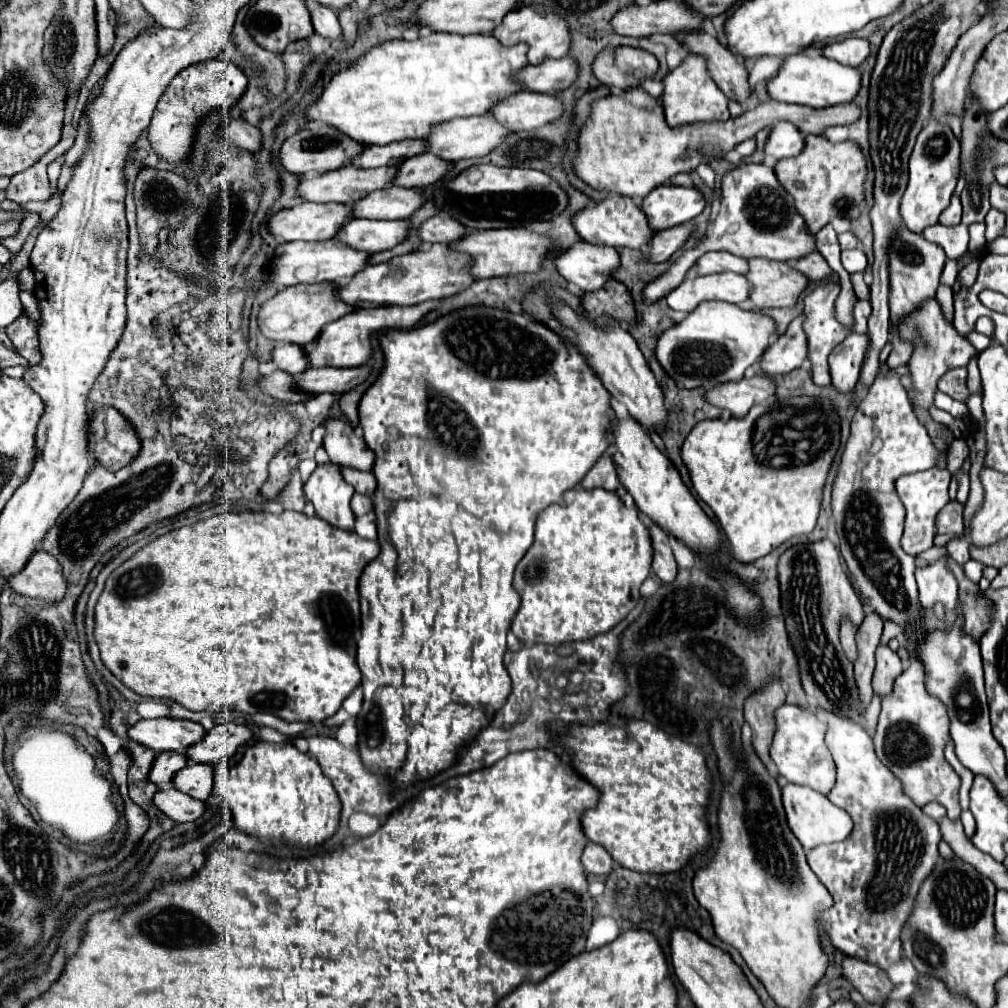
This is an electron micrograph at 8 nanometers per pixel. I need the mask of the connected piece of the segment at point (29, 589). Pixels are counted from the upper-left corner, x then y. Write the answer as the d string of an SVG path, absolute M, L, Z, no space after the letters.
M38 548L30 556L30 562L26 562L22 572L18 572L14 578L8 578L8 586L14 588L18 594L56 602L64 596L66 580L56 558Z

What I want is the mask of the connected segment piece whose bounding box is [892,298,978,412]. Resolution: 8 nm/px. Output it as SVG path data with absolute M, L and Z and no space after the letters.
M936 298L922 302L922 306L918 306L914 312L902 316L900 322L894 324L892 328L900 340L912 344L912 348L914 348L914 352L908 360L908 370L910 370L910 378L912 378L912 388L908 394L912 398L914 408L928 412L934 406L938 378L942 378L942 374L946 374L946 370L966 366L968 360L978 352L966 338L962 338L958 334L958 330L954 330L954 324L944 318L944 312Z

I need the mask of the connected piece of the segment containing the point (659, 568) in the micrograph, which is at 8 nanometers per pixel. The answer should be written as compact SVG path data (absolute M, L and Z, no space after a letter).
M652 524L648 530L652 538L652 548L654 548L652 570L662 582L672 582L676 578L676 560L668 544L668 534L658 524Z

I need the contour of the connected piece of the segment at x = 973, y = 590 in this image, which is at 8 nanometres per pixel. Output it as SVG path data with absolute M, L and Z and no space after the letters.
M950 560L950 570L954 572L954 576L958 578L958 584L960 584L960 600L962 600L962 608L964 608L964 628L968 634L972 634L974 640L980 640L980 636L986 632L986 628L990 626L990 618L986 616L988 610L986 610L986 598L980 598L978 592L978 584L970 582L964 572L962 572L962 566L958 566L956 562Z

